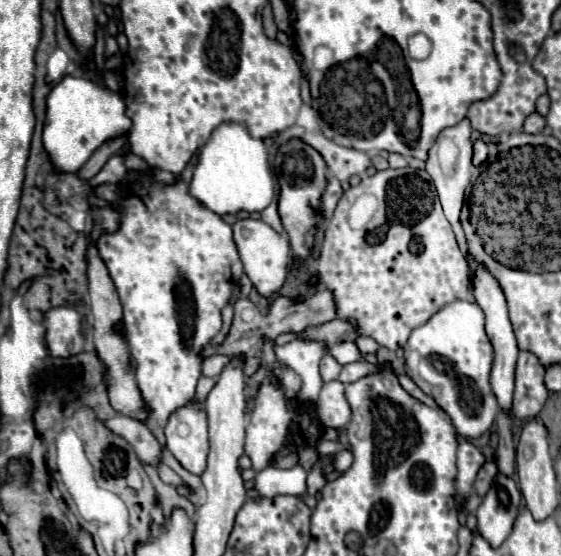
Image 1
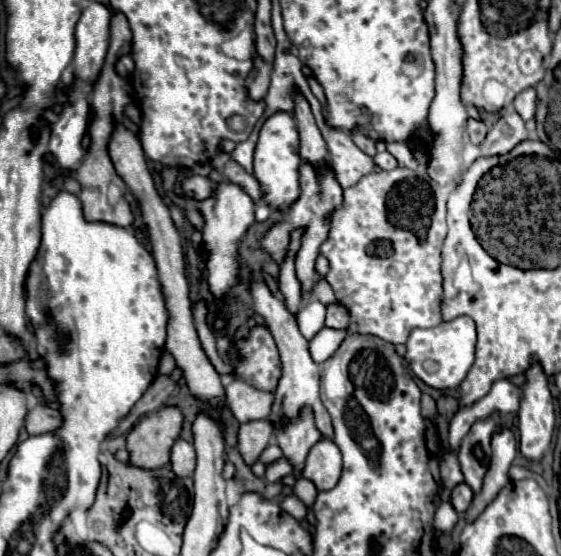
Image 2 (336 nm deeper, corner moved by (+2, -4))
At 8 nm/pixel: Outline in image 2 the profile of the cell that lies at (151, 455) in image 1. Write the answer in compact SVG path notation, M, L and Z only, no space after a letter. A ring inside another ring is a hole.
M37 405L29 409L25 417L25 429L29 435L41 435L47 431L55 431L61 425L61 415L57 409L51 409L47 405Z

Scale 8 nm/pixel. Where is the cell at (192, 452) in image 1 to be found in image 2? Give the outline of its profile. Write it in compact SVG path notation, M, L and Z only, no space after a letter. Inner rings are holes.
M175 441L171 447L171 469L175 475L189 477L195 471L195 449L187 441Z

